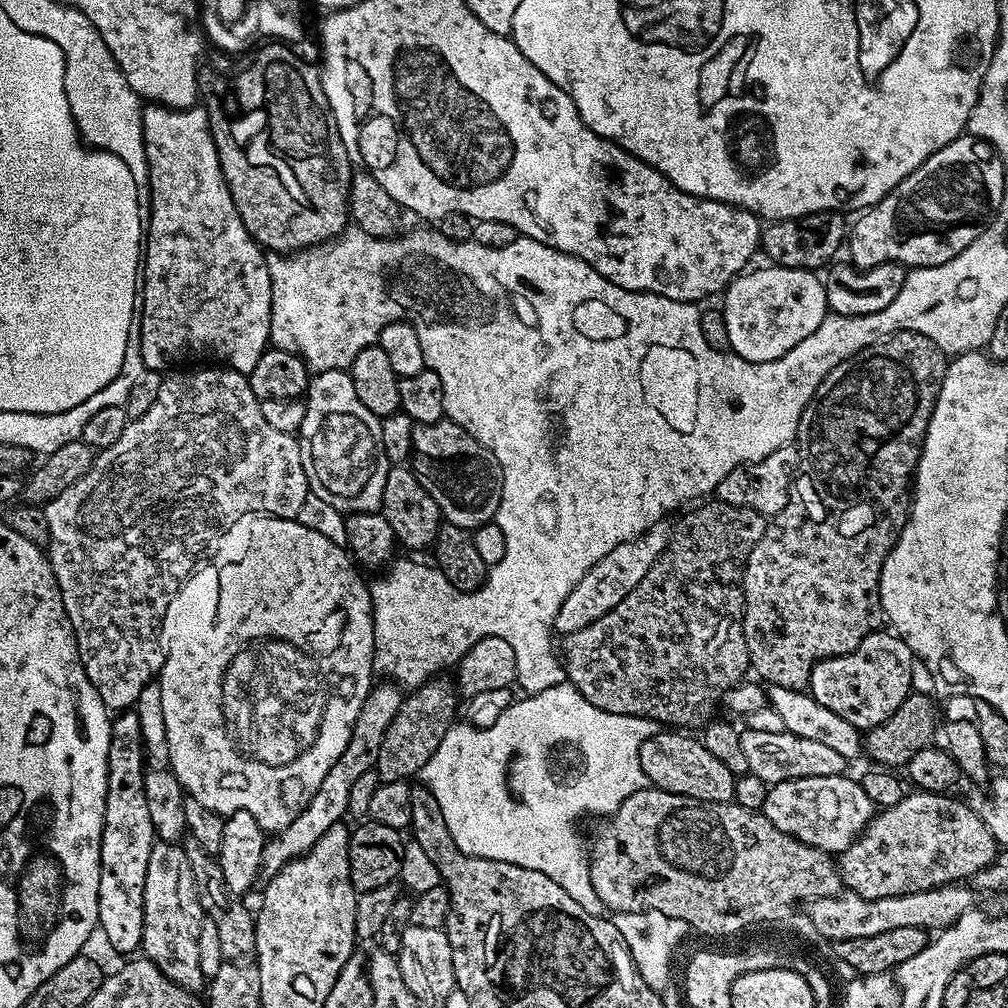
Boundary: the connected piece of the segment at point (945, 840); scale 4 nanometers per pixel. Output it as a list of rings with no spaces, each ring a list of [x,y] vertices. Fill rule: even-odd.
[[[919,790],[909,791],[901,798],[901,801],[892,807],[885,807],[883,810],[877,811],[872,817],[872,821],[868,823],[864,829],[862,836],[857,836],[854,843],[844,852],[839,853],[838,867],[840,869],[840,878],[843,887],[847,891],[858,894],[862,898],[894,898],[902,894],[914,894],[922,890],[930,890],[931,888],[943,888],[945,884],[955,884],[957,882],[971,881],[974,874],[978,874],[978,870],[982,870],[986,866],[990,866],[990,862],[996,857],[998,851],[997,842],[986,826],[986,822],[979,817],[979,814],[974,811],[968,802],[963,799],[955,800],[955,795],[945,794],[943,792],[922,792]]]

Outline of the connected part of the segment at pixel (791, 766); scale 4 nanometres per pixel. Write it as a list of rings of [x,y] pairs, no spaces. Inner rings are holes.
[[[745,727],[741,731],[742,750],[746,753],[746,766],[762,782],[770,786],[778,782],[786,782],[794,778],[826,778],[827,776],[845,775],[846,759],[823,743],[813,739],[796,737],[787,731],[769,734],[767,730],[750,730]]]

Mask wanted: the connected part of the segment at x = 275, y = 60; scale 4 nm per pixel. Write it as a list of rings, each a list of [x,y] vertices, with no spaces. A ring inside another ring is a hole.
[[[268,42],[265,48],[253,58],[248,64],[248,69],[237,78],[232,84],[232,92],[227,90],[228,84],[216,72],[201,71],[198,77],[198,92],[202,97],[202,106],[208,111],[208,124],[212,128],[214,146],[218,150],[218,158],[222,166],[222,174],[226,178],[226,186],[234,198],[234,206],[246,226],[246,230],[256,239],[256,243],[269,253],[296,254],[301,250],[316,247],[317,244],[327,244],[334,237],[339,236],[345,228],[349,227],[350,217],[348,215],[348,191],[354,165],[348,157],[346,146],[338,134],[338,126],[334,122],[334,114],[330,110],[330,102],[326,102],[324,87],[320,81],[320,68],[317,65],[307,64],[302,57],[293,50],[287,43]]]

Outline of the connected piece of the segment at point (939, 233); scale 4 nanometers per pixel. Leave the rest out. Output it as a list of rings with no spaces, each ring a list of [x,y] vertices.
[[[965,134],[954,142],[942,146],[918,170],[914,170],[890,194],[886,194],[879,202],[859,213],[856,225],[851,225],[846,236],[847,259],[854,268],[873,268],[879,264],[903,264],[905,269],[929,268],[942,266],[942,262],[950,262],[970,242],[977,240],[983,232],[989,231],[992,219],[1004,200],[1004,164],[999,152],[991,148],[977,136]]]

